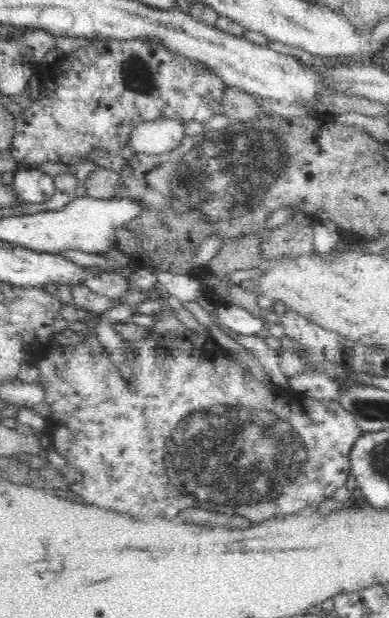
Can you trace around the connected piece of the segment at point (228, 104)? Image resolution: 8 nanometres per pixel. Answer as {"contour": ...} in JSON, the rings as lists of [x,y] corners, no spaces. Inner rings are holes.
{"contour":[[[228,87],[224,92],[222,114],[230,120],[236,121],[245,121],[252,117],[270,116],[258,105],[256,97],[235,87]]]}

